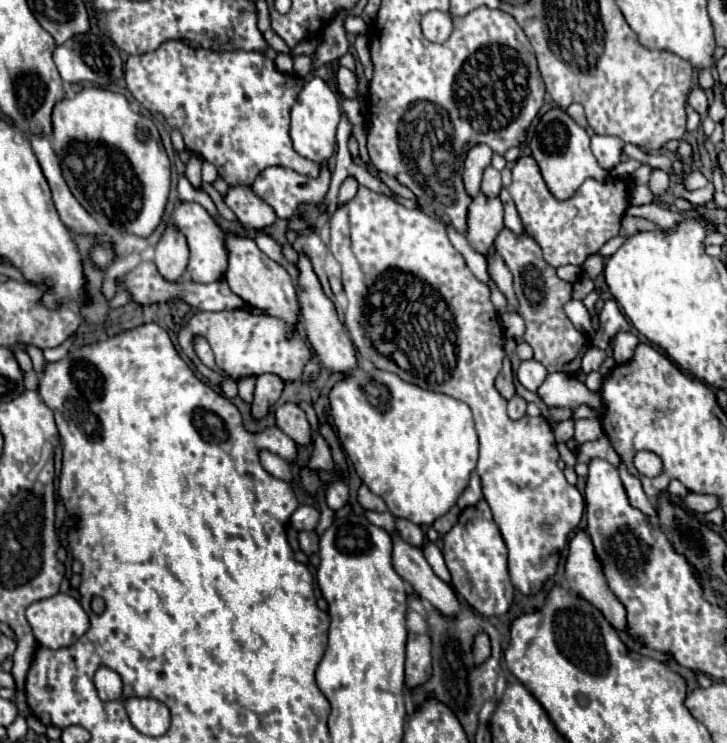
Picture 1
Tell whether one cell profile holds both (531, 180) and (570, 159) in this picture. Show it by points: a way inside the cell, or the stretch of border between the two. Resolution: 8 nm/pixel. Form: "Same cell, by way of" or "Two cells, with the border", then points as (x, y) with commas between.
Two cells, with the border (532, 156), (539, 166), (546, 186), (555, 196), (555, 199), (559, 201), (572, 199), (577, 189), (587, 179), (593, 178), (595, 181), (602, 183)

